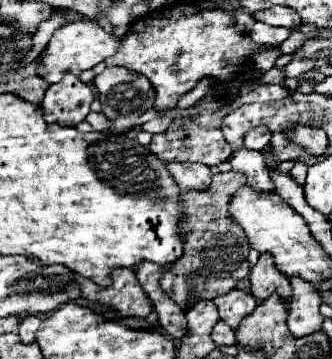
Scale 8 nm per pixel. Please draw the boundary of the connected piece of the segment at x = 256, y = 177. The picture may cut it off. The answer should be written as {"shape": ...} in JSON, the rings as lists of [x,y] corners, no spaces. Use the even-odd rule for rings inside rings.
{"shape":[[[240,147],[232,153],[232,157],[228,161],[230,161],[234,171],[240,171],[246,175],[248,185],[252,185],[254,189],[274,191],[272,179],[268,177],[268,169],[266,169],[266,163],[264,163],[264,157],[260,151]]]}

